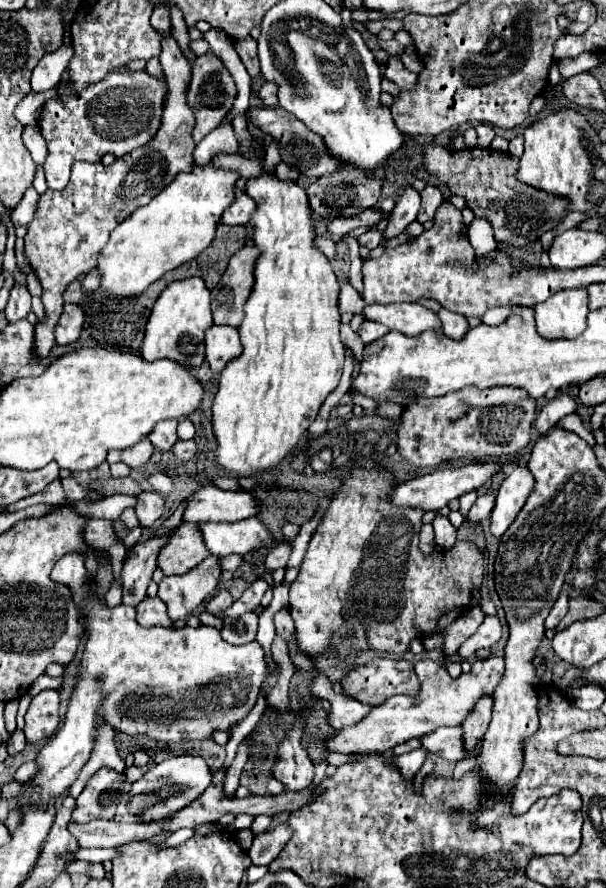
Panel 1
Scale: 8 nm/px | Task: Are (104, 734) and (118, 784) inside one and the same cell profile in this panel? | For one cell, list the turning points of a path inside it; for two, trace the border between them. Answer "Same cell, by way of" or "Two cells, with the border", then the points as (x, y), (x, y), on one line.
Two cells, with the border (75, 798), (80, 796), (90, 777), (103, 766), (115, 770), (124, 770)

